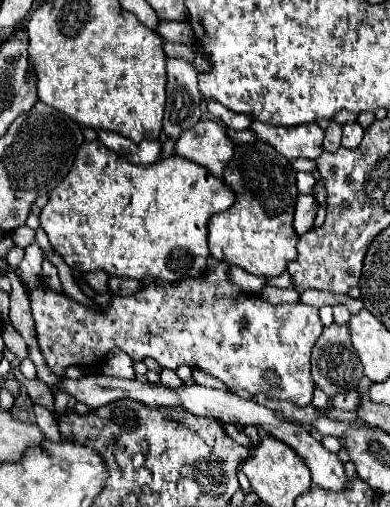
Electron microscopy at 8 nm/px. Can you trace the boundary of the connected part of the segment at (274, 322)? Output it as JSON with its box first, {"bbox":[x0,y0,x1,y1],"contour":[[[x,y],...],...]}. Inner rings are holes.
{"bbox":[28,263,324,407],"contour":[[[218,263],[214,269],[208,269],[206,275],[196,279],[186,279],[172,287],[170,283],[156,281],[156,285],[146,285],[136,295],[130,297],[112,297],[112,303],[104,311],[94,311],[76,303],[74,299],[60,295],[46,285],[40,285],[28,291],[32,305],[32,315],[36,321],[36,337],[42,349],[42,355],[48,367],[62,375],[70,365],[90,365],[100,363],[108,351],[122,349],[134,361],[152,357],[160,367],[176,369],[178,365],[188,365],[192,369],[202,369],[226,383],[228,387],[246,389],[252,395],[264,393],[270,399],[292,401],[300,407],[312,403],[314,379],[310,375],[310,349],[320,337],[324,325],[318,317],[318,307],[304,303],[280,303],[272,305],[256,295],[242,293],[236,285],[228,281],[228,263]],[[242,317],[248,319],[248,325],[242,329]]]}

